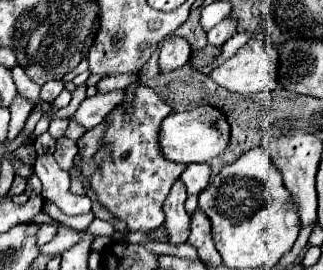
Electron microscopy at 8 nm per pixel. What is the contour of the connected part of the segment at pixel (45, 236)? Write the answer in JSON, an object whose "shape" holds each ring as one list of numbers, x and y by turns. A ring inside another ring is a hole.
{"shape":[[39,225,37,229,37,245,45,245,55,237,55,225]]}

